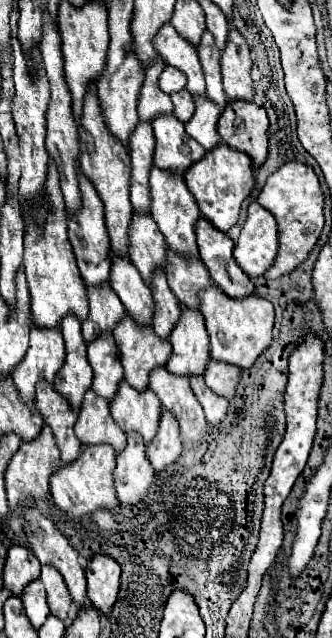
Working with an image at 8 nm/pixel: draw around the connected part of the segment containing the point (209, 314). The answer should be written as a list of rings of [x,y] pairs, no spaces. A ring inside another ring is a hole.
[[[216,286],[202,290],[200,298],[200,312],[206,320],[206,330],[210,336],[210,356],[218,362],[228,362],[240,366],[242,370],[248,370],[272,342],[274,306],[268,300],[254,294],[242,300],[226,298],[226,294]]]

